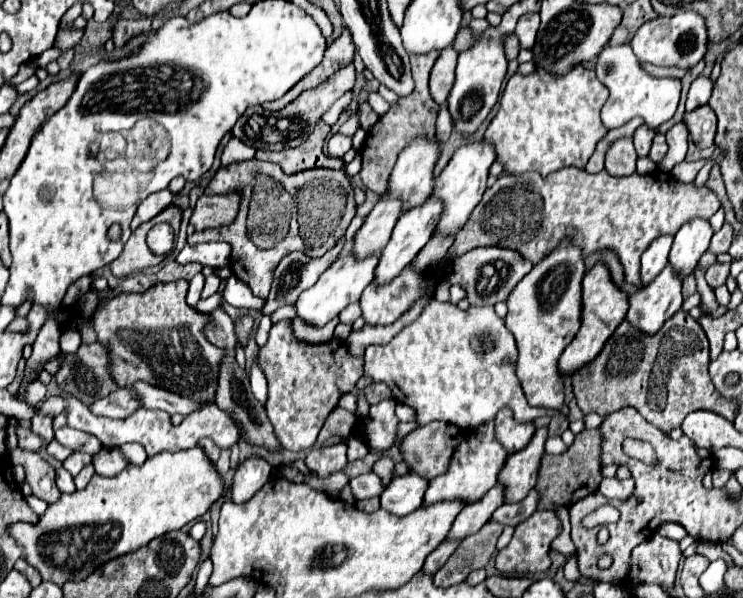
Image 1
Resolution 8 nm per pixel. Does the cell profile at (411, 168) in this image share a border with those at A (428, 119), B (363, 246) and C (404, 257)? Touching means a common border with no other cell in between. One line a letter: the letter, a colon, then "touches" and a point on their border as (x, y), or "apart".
A: touches (399, 154)
B: touches (399, 199)
C: touches (417, 205)

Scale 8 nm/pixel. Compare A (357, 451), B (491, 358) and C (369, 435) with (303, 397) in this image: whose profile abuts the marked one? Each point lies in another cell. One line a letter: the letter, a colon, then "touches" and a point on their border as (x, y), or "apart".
A: apart
B: touches (362, 364)
C: apart

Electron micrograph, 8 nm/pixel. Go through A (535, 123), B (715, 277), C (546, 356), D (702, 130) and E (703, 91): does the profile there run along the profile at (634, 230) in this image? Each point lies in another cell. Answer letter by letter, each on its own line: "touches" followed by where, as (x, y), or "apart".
A: touches (542, 175)
B: apart
C: touches (560, 244)
D: apart
E: apart

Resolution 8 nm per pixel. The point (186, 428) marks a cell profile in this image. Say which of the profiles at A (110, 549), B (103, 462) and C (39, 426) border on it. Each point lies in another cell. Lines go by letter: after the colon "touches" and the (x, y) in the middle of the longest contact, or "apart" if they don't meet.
A: touches (174, 451)
B: touches (111, 447)
C: touches (46, 413)

